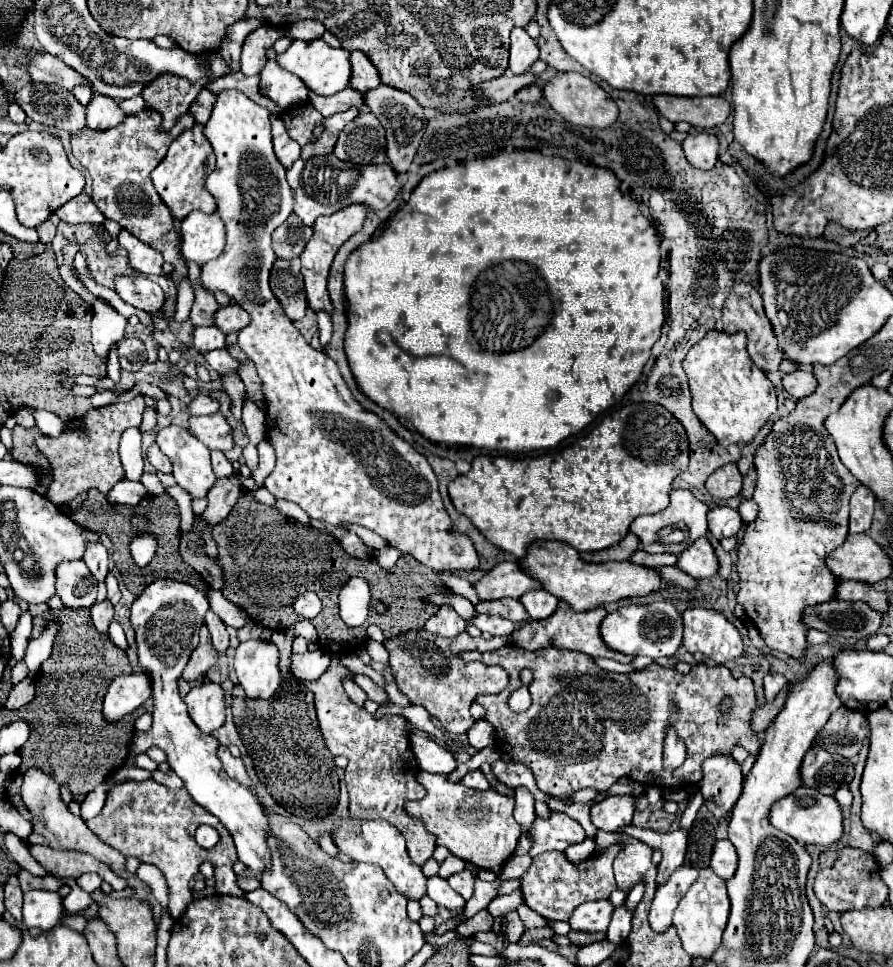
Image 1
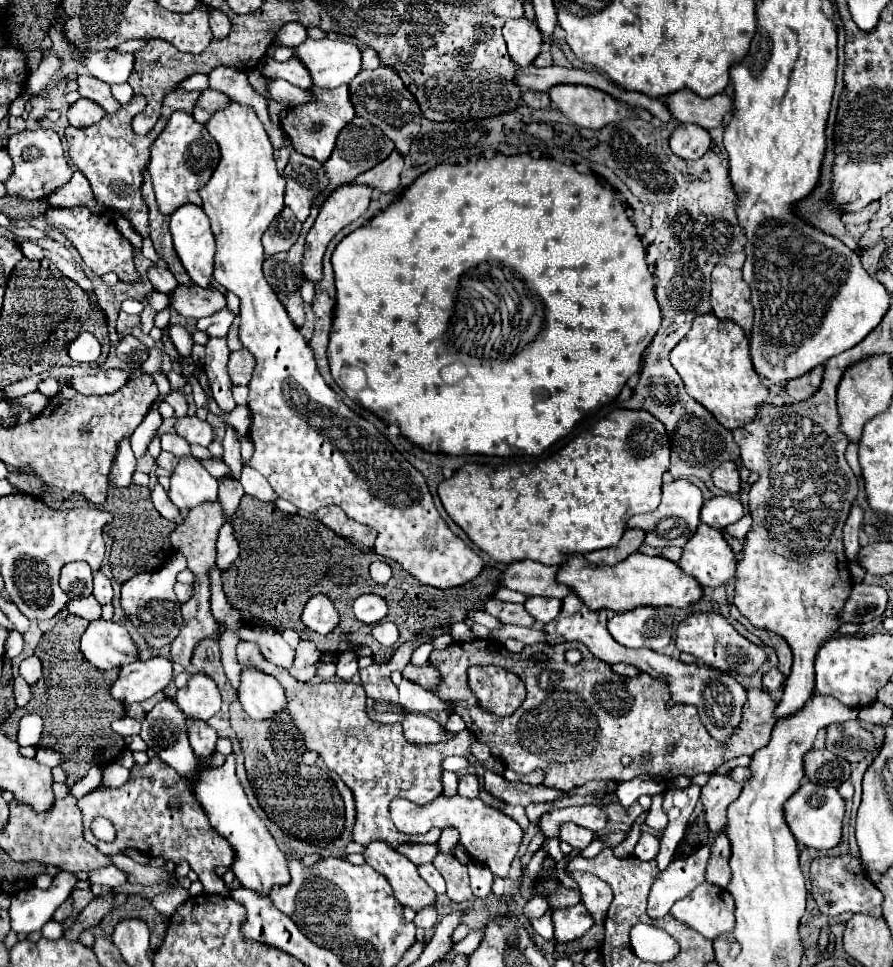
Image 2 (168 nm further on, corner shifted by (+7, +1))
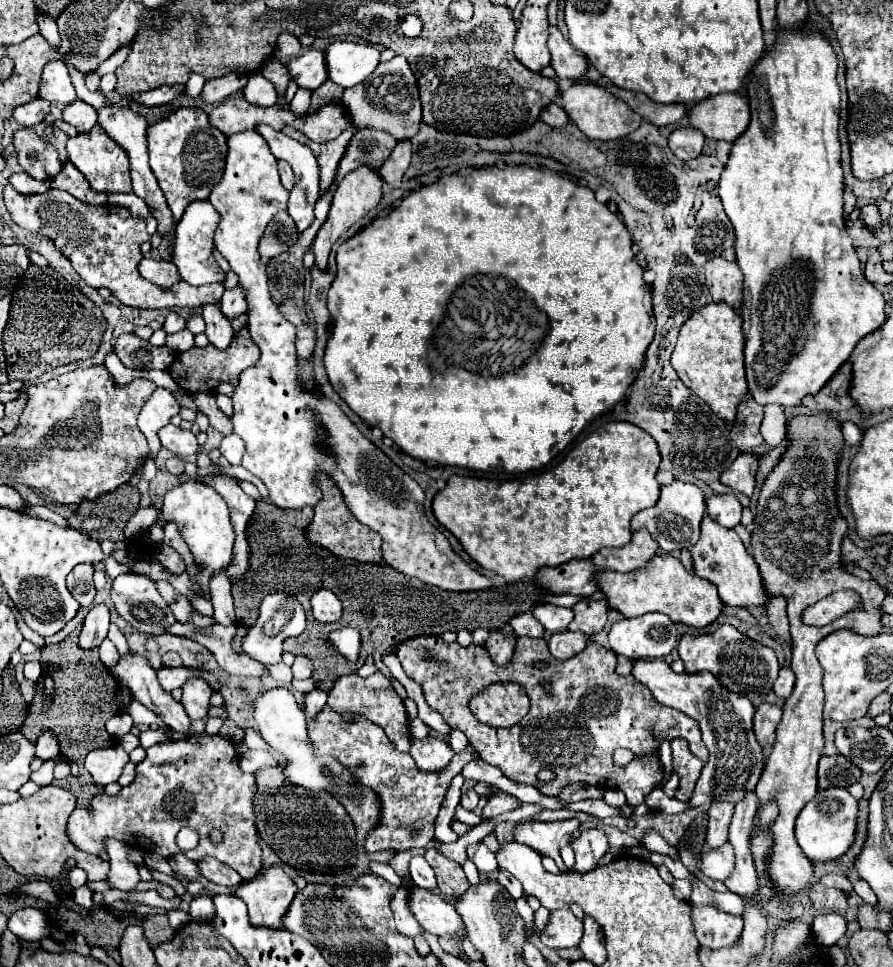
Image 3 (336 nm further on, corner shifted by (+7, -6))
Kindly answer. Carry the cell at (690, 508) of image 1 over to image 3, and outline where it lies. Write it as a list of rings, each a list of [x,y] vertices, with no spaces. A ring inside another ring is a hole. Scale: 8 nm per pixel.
[[[675,480],[669,486],[661,486],[661,496],[655,506],[641,510],[639,514],[633,516],[631,530],[635,532],[639,528],[647,528],[653,540],[657,540],[659,548],[665,552],[693,548],[695,542],[699,540],[699,524],[701,524],[703,514],[705,514],[705,498],[703,498],[701,488],[695,484]]]

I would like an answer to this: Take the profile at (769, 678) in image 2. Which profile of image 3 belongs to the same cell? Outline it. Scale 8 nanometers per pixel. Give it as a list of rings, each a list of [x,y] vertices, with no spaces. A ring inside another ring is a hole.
[[[781,668],[779,672],[779,678],[775,680],[775,686],[773,686],[773,692],[781,698],[789,698],[791,692],[793,692],[793,686],[795,686],[795,674],[791,668]]]

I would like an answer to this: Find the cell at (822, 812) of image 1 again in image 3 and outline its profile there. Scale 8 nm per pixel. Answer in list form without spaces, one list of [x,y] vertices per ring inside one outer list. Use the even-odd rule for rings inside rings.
[[[827,788],[819,790],[817,796],[801,810],[795,824],[797,844],[805,852],[811,862],[823,860],[839,860],[851,844],[855,842],[857,834],[857,800],[849,794],[847,788]]]

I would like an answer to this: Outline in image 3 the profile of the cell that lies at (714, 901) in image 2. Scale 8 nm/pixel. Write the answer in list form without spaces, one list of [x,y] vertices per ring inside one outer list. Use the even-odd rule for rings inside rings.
[[[693,906],[693,926],[701,946],[731,948],[739,942],[743,932],[743,918],[721,912],[713,906]]]

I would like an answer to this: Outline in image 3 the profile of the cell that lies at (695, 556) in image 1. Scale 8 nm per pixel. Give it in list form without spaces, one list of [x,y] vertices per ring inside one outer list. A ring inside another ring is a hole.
[[[705,514],[701,520],[701,538],[691,548],[691,554],[693,554],[695,574],[709,580],[711,584],[715,584],[719,588],[721,600],[727,606],[749,608],[749,606],[763,606],[769,602],[767,590],[761,580],[759,566],[753,560],[753,556],[747,552],[747,548],[743,546],[737,532],[717,524],[709,514]]]

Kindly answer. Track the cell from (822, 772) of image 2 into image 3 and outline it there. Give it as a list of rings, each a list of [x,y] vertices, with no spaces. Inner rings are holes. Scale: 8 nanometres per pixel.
[[[841,754],[819,760],[819,788],[849,788],[861,778],[861,770]]]

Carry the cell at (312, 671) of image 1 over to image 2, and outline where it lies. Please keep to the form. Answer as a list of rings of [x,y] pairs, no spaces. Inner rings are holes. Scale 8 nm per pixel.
[[[243,627],[239,631],[239,637],[243,641],[255,641],[261,649],[261,653],[271,661],[275,663],[277,667],[283,667],[283,669],[291,669],[293,667],[293,661],[295,661],[295,649],[289,647],[281,633],[275,631],[275,629],[269,629],[269,627]]]

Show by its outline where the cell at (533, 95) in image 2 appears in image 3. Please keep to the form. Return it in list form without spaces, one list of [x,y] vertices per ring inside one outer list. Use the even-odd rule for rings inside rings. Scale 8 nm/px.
[[[551,104],[545,112],[541,112],[541,120],[553,128],[563,128],[569,122],[569,116],[561,104]]]

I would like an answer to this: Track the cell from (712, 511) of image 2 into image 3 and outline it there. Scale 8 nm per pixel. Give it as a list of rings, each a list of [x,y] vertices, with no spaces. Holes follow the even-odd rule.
[[[713,494],[707,498],[707,512],[725,528],[735,528],[741,522],[741,510],[743,506],[733,494]]]

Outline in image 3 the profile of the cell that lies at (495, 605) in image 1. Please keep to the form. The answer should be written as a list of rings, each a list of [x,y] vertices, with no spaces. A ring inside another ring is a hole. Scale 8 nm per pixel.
[[[527,612],[525,616],[515,616],[513,620],[509,620],[509,626],[513,628],[513,632],[517,636],[529,636],[529,638],[543,638],[545,636],[545,628],[541,632],[541,624],[531,612]]]

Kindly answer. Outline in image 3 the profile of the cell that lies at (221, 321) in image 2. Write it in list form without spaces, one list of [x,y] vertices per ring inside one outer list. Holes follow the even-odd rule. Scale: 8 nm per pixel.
[[[241,286],[225,290],[225,294],[221,298],[221,310],[225,312],[227,318],[233,318],[233,316],[247,312],[247,298],[245,298],[245,292]]]

